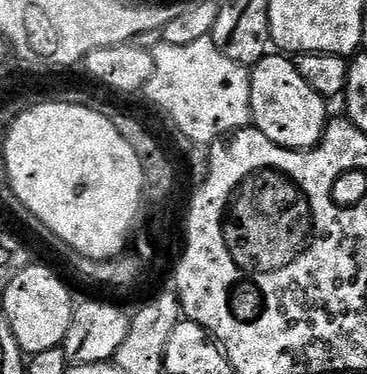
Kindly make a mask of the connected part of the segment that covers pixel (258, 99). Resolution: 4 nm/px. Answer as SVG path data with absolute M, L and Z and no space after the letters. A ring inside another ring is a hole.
M284 55L263 57L250 69L251 124L284 149L313 149L324 135L330 113L324 110L325 98L319 97L298 75L295 60ZM288 60L288 61L287 61Z

